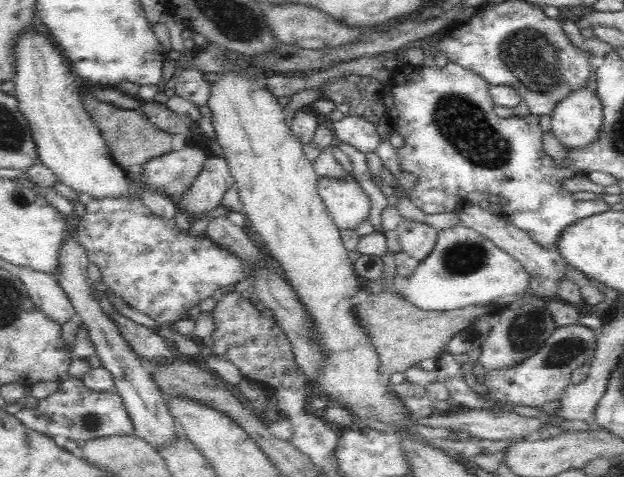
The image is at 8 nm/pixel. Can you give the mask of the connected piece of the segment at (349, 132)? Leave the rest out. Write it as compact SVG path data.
M345 115L331 126L336 143L347 143L363 153L376 151L379 146L381 138L376 125L362 115Z

